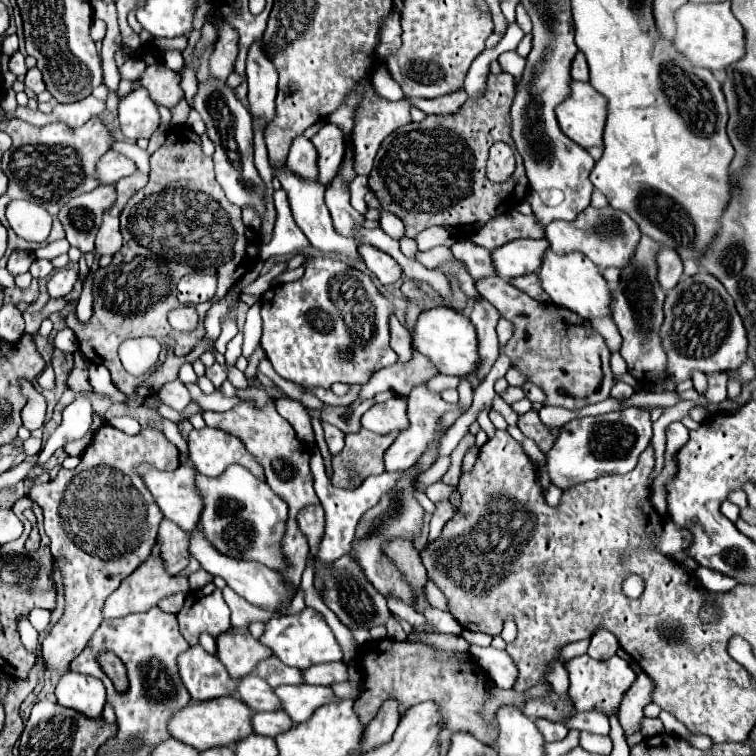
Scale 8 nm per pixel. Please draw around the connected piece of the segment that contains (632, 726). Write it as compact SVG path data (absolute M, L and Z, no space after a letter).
M640 673L638 679L634 681L632 689L624 693L624 699L620 703L620 723L624 727L624 733L634 733L638 731L638 725L640 725L640 719L644 717L644 707L652 701L650 699L650 693L654 689L654 683L652 679L646 675L646 673Z

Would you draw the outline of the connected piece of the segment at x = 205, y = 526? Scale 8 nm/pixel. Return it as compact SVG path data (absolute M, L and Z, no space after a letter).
M230 465L220 477L196 473L196 489L202 497L200 527L206 539L224 555L234 559L252 559L270 569L284 569L278 541L282 539L288 505L278 497L264 479L254 477L242 465Z

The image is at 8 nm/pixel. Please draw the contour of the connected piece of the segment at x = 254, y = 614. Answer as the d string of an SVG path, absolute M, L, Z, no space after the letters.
M224 587L222 593L224 601L232 611L232 627L248 627L252 621L268 621L272 617L272 613L256 605L250 605L246 599L238 597L238 593L234 593L230 587Z

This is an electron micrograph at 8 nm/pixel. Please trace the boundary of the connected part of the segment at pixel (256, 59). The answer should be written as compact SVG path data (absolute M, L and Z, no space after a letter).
M254 41L248 49L248 65L246 65L246 79L248 79L248 101L250 113L260 115L266 121L274 117L274 99L278 87L278 71L274 63L262 53L262 41Z

